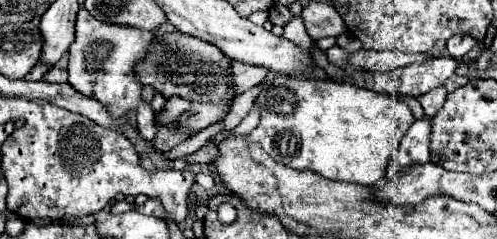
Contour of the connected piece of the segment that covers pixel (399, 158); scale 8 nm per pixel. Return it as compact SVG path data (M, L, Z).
M429 117L417 119L407 135L401 141L401 147L389 161L389 171L387 175L395 175L395 171L401 171L403 167L411 163L427 163L429 161L429 145L431 145L431 131L433 131L433 121Z

